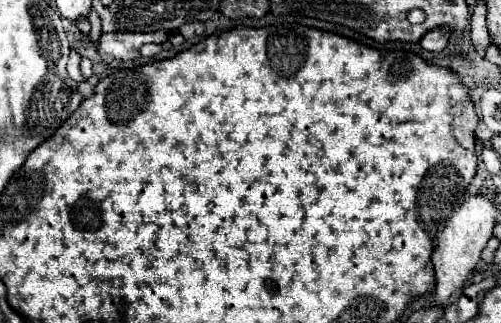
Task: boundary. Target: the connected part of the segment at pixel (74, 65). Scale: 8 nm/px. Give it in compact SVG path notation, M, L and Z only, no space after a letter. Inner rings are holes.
M70 49L70 59L68 59L68 75L74 79L74 81L86 81L84 75L80 73L80 61L82 61L82 55L76 51L76 49Z

